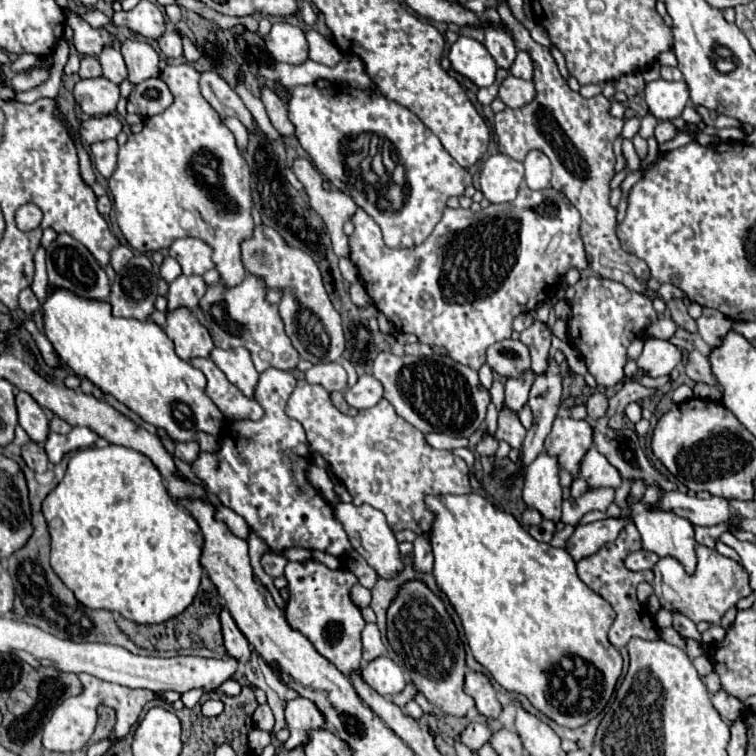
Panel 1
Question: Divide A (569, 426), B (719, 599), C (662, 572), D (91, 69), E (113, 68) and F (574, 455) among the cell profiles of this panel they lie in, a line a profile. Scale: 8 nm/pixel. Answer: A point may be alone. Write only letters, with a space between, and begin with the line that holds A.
A F
B C
D
E

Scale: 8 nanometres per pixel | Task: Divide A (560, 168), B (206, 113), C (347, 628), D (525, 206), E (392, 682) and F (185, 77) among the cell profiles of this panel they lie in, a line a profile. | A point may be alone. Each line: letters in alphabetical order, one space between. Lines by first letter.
A
B F
C
D
E

